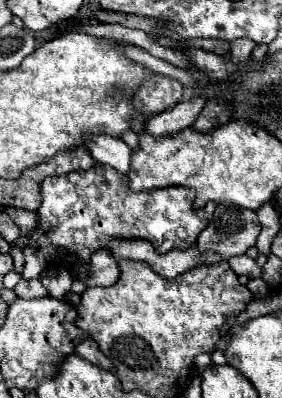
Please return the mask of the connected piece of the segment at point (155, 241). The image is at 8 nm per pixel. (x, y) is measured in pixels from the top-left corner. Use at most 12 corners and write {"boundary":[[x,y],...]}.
{"boundary":[[100,164],[46,178],[24,280],[58,246],[80,260],[112,238],[164,254],[208,226],[192,188],[132,192]]}

